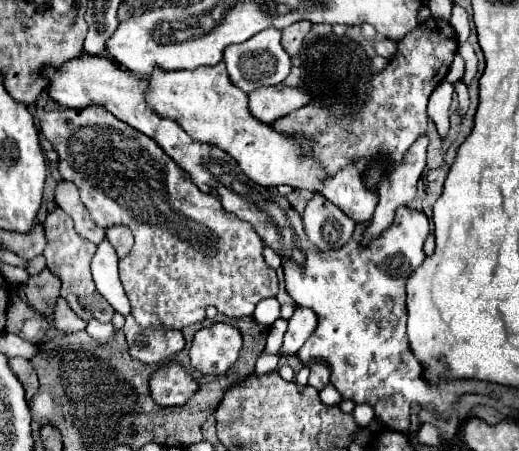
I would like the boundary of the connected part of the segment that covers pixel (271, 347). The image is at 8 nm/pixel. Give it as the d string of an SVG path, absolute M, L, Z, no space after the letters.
M277 320L271 326L271 332L267 336L267 348L265 348L269 354L277 354L279 352L281 342L283 342L283 334L285 334L285 328L287 328L287 320Z

